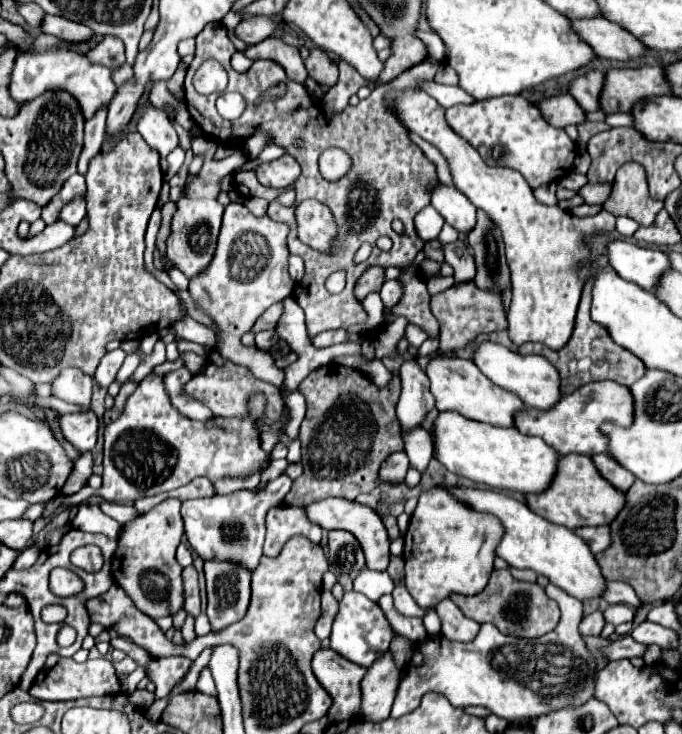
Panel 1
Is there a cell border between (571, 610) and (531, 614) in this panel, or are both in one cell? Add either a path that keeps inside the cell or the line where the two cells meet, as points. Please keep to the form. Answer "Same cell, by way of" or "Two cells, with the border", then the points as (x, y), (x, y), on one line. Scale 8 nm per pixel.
Two cells, with the border (517, 638), (534, 639), (548, 634), (548, 632), (551, 632), (558, 626), (561, 612), (557, 602), (548, 598), (548, 595), (545, 593), (545, 587)

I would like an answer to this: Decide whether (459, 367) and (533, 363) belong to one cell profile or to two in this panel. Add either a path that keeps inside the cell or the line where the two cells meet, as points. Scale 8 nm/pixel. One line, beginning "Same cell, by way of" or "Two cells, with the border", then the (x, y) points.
Two cells, with the border (472, 359), (482, 374), (485, 374), (496, 386), (501, 386), (516, 394), (525, 404), (526, 408)

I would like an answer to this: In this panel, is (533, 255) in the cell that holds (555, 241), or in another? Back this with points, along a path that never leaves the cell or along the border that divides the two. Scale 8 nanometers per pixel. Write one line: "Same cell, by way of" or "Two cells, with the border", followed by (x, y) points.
Same cell, by way of (545, 249)

